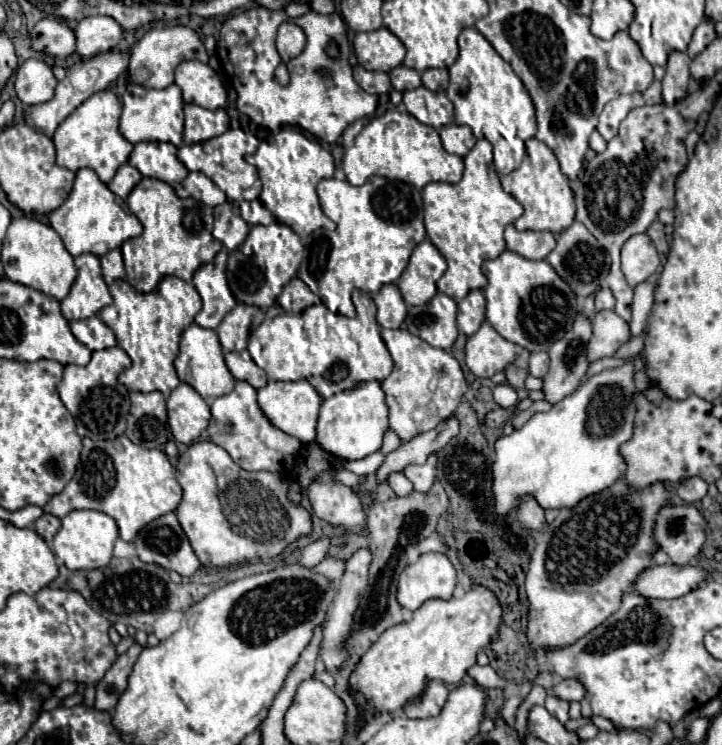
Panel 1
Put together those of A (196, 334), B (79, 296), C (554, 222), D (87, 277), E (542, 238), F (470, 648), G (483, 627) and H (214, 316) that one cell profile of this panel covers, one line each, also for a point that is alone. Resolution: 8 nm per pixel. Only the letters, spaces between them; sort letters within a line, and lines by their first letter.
A
B D
C
E
F G
H

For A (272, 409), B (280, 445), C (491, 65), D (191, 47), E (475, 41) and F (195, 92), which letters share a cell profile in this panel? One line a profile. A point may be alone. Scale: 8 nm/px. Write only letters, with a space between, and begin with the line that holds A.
A
B
C E
D
F

